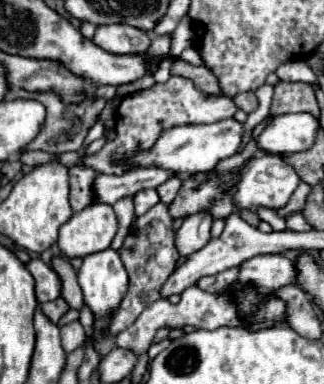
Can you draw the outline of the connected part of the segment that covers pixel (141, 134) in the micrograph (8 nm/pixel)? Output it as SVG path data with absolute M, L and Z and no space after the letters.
M171 75L169 81L165 81L165 83L155 83L149 89L131 93L131 95L121 99L121 103L117 107L117 123L115 123L117 137L113 141L107 141L99 153L93 153L93 155L81 155L81 153L51 155L45 151L27 151L21 155L19 161L25 167L37 167L37 165L45 165L49 161L61 161L65 167L83 163L83 165L93 167L99 173L121 175L121 173L131 171L131 169L121 169L121 165L109 165L109 157L113 157L113 153L133 153L133 149L149 149L149 145L153 145L153 141L157 141L157 137L165 129L173 129L173 125L209 125L209 123L217 123L217 121L233 117L235 111L237 111L237 107L233 105L233 101L229 97L223 97L223 95L209 97L207 93L201 93L201 89L197 89L193 85L193 81L189 81L185 77Z

